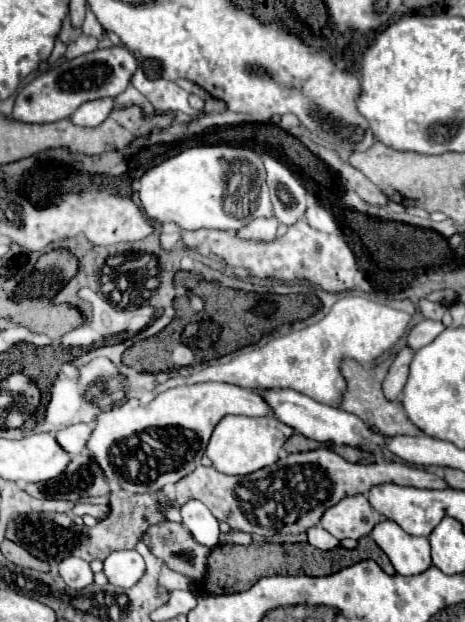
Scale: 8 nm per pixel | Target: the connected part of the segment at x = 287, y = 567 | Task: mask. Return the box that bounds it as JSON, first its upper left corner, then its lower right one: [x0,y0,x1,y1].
[196,536,394,594]

